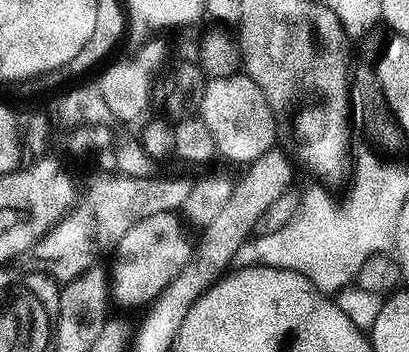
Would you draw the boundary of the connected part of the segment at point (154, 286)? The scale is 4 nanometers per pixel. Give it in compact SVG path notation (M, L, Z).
M166 212L165 214L153 214L149 218L141 218L141 222L125 230L125 234L113 250L115 251L115 266L111 266L109 270L111 292L114 303L118 307L120 304L123 308L135 308L141 304L145 306L150 302L158 301L162 297L165 286L169 286L169 282L173 282L173 278L177 278L177 274L181 274L185 266L189 266L193 253L193 240L191 242L187 237L182 223L184 224L184 221L176 213Z

